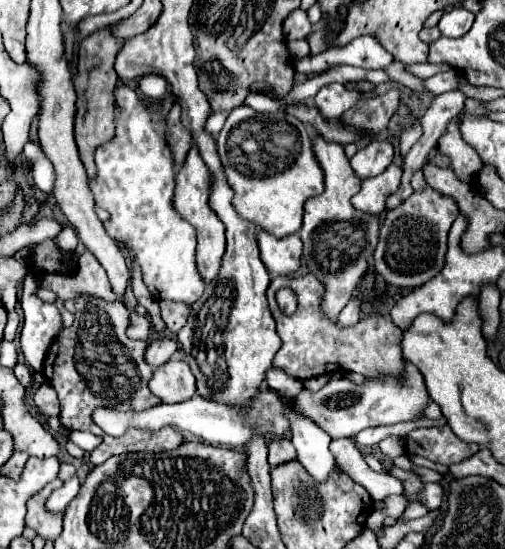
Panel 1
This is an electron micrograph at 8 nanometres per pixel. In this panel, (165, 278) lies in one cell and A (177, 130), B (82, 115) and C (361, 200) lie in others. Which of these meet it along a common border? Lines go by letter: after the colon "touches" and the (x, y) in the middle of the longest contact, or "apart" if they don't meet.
A: touches (168, 144)
B: touches (110, 139)
C: apart

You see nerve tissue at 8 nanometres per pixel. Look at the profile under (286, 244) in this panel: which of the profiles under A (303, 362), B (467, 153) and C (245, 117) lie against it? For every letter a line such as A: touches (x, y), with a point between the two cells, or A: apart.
A: touches (281, 274)
B: apart
C: touches (274, 235)

